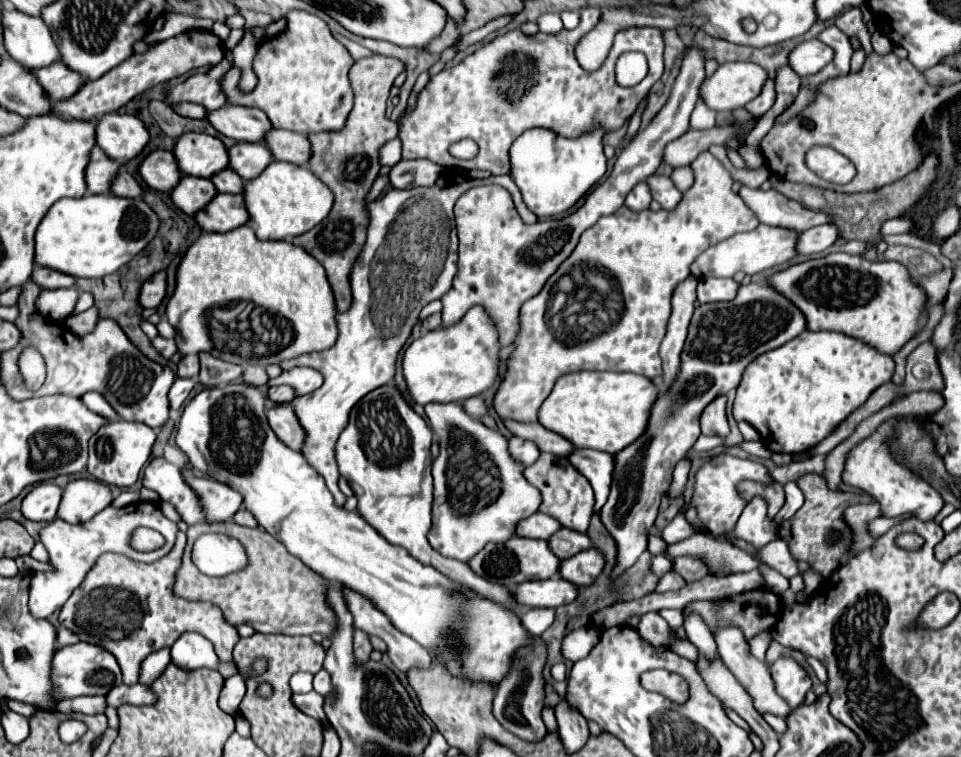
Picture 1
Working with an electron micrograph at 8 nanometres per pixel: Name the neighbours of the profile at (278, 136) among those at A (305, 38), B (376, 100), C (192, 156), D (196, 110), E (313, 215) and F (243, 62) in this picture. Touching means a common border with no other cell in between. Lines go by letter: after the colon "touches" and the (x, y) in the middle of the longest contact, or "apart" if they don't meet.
A: touches (291, 131)
B: touches (311, 149)
C: apart
D: apart
E: touches (291, 163)
F: apart

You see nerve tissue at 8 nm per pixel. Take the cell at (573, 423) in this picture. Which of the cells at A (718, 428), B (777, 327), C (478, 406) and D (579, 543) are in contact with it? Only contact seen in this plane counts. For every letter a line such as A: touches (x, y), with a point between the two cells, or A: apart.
A: apart
B: touches (647, 425)
C: apart
D: apart

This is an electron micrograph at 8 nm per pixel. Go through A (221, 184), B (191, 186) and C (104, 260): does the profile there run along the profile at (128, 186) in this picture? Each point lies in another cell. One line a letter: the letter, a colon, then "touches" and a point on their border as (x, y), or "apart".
A: apart
B: apart
C: touches (125, 196)

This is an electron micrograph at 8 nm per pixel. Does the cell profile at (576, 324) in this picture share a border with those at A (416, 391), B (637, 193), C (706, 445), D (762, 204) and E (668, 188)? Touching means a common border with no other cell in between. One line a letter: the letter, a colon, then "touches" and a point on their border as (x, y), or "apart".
A: touches (503, 374)
B: touches (634, 209)
C: apart
D: touches (749, 208)
E: touches (676, 205)

